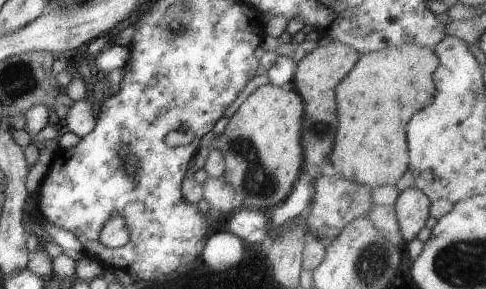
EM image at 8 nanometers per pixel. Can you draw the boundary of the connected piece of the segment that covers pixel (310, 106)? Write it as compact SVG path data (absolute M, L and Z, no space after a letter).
M334 42L318 46L297 62L297 70L289 86L293 87L304 100L305 112L301 129L304 155L302 172L311 177L312 183L320 175L315 172L318 165L322 161L328 162L338 129L335 87L354 69L360 56L352 46Z

